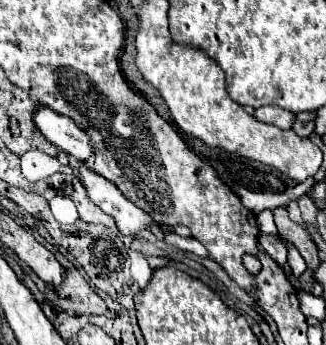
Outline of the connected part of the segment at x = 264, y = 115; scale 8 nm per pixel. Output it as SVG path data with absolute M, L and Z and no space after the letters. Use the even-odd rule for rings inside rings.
M261 106L255 110L255 118L267 124L273 124L277 128L291 128L295 122L295 114L293 112L285 112L283 108L277 106Z

